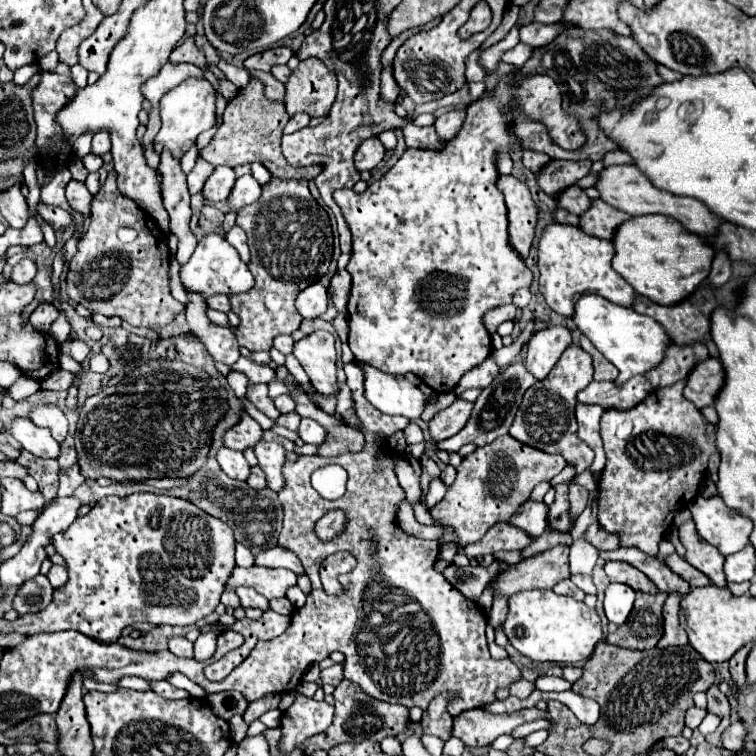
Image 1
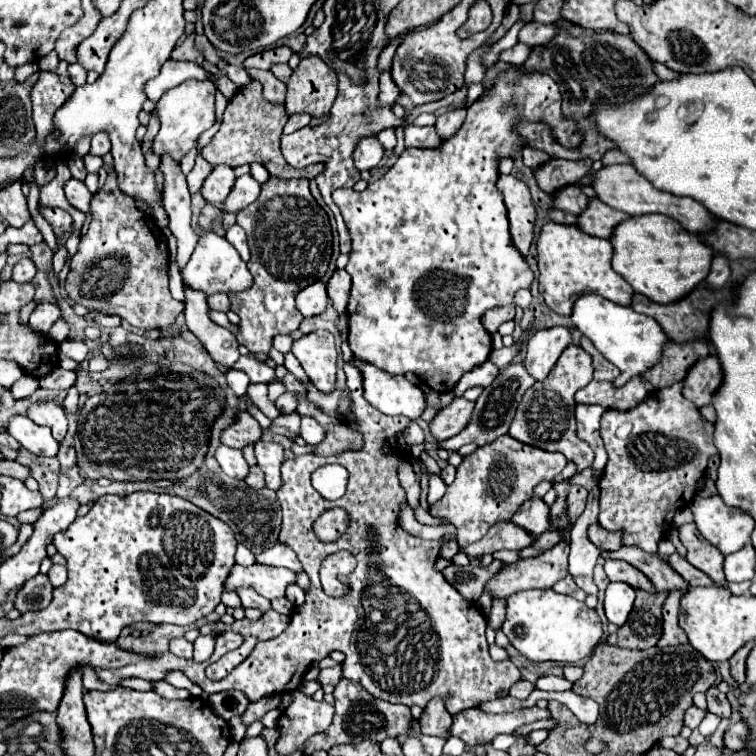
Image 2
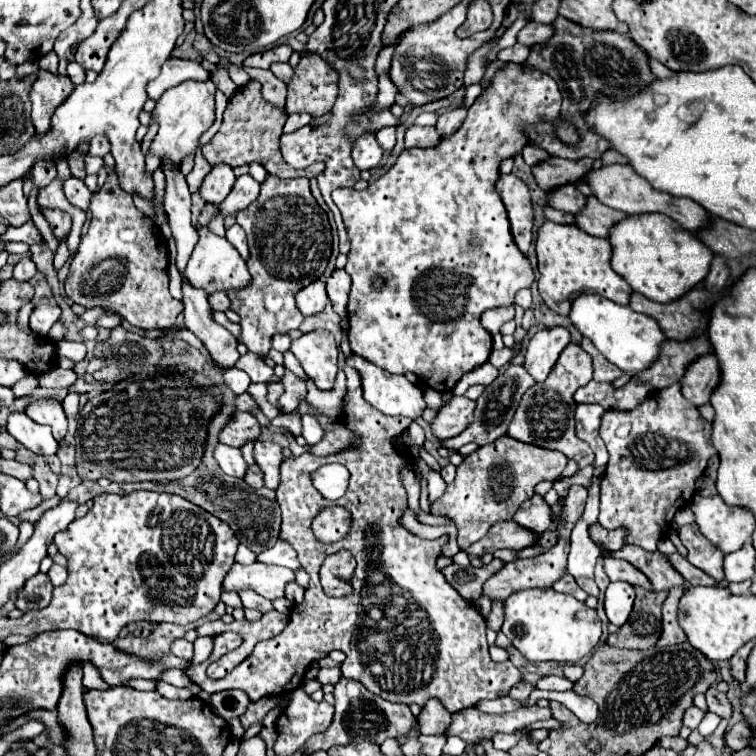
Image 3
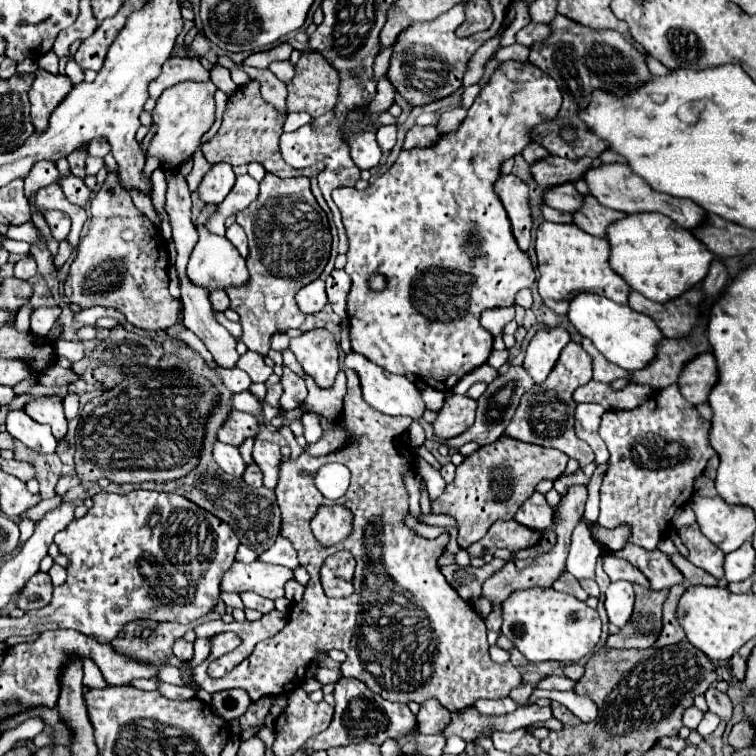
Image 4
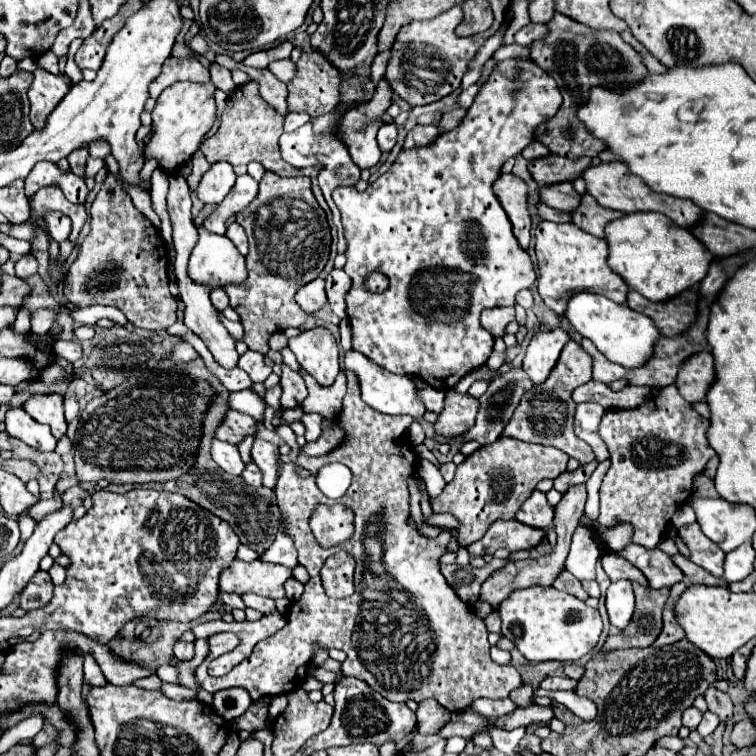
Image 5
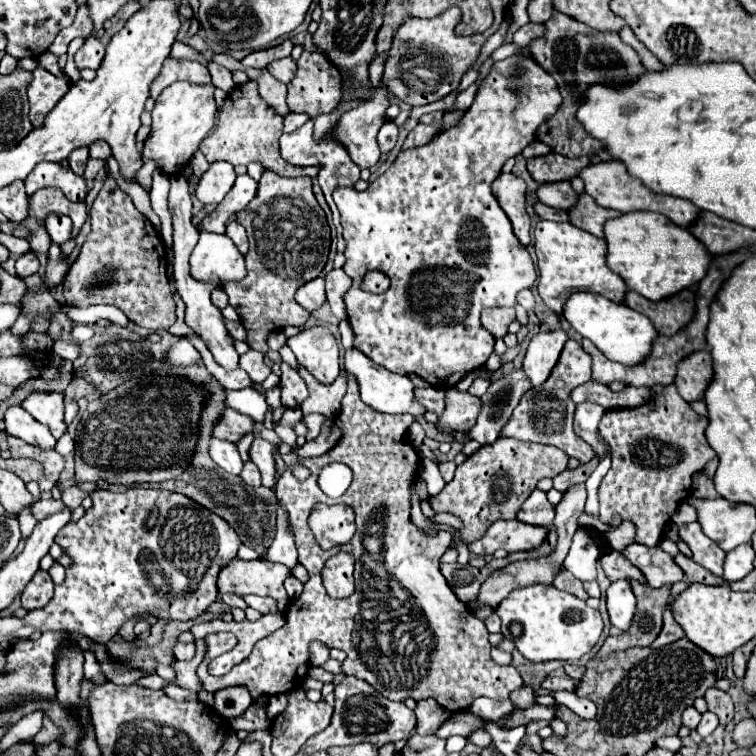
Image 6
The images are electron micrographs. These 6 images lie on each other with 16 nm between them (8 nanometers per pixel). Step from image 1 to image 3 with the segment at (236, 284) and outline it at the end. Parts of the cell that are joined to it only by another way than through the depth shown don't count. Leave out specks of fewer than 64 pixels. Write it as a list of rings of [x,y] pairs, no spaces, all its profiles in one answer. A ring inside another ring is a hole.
[[[200,230],[200,240],[198,240],[182,276],[188,284],[204,290],[206,294],[240,290],[240,288],[246,288],[246,284],[250,284],[250,280],[252,280],[250,272],[246,268],[246,262],[240,258],[236,248],[232,248],[232,244],[224,236],[216,236],[210,230]]]

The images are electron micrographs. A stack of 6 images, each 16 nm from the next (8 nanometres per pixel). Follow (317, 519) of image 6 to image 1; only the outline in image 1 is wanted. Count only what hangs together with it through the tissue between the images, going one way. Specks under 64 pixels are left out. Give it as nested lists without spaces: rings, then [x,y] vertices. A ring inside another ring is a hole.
[[[332,510],[332,512],[328,512],[328,514],[322,516],[322,518],[318,520],[318,524],[316,524],[316,534],[318,534],[318,538],[330,540],[330,538],[338,536],[338,534],[344,530],[344,522],[346,522],[346,518],[344,518],[344,512],[342,512],[342,510]]]

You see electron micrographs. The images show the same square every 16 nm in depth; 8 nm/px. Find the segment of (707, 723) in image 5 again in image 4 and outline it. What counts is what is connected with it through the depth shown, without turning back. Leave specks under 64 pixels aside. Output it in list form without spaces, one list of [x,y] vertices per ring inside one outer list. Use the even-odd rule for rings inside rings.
[[[706,712],[704,718],[702,718],[702,724],[696,730],[706,738],[706,736],[710,736],[716,730],[718,724],[720,724],[720,718],[716,714],[712,714],[712,712]]]

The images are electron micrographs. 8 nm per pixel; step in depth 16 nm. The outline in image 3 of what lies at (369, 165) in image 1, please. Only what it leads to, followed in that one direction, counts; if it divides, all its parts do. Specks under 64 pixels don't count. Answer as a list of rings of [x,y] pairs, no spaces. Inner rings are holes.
[[[366,134],[366,136],[360,136],[354,144],[354,150],[352,150],[352,158],[356,162],[356,168],[358,170],[370,170],[370,168],[376,168],[382,160],[382,148],[376,140],[374,134]]]

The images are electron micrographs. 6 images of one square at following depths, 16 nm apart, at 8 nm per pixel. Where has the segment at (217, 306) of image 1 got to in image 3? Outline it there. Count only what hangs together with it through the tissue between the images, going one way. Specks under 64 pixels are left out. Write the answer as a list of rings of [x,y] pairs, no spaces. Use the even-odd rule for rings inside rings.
[[[214,292],[212,296],[208,296],[208,302],[212,306],[212,310],[220,310],[226,312],[230,308],[230,300],[226,296],[226,292]]]

